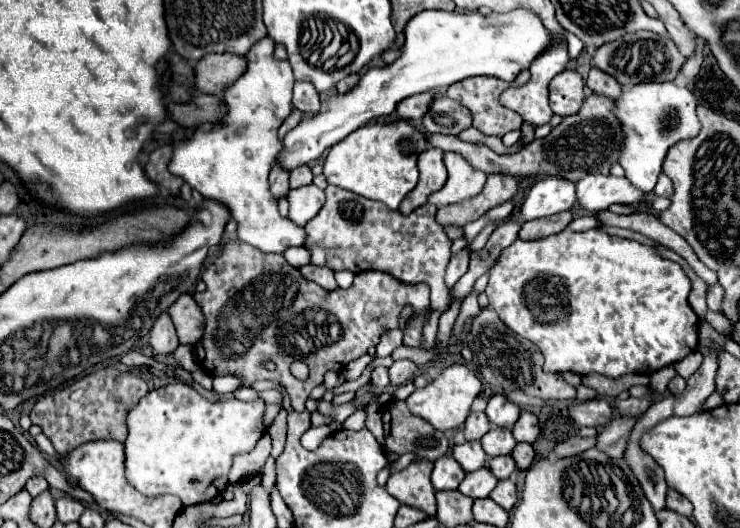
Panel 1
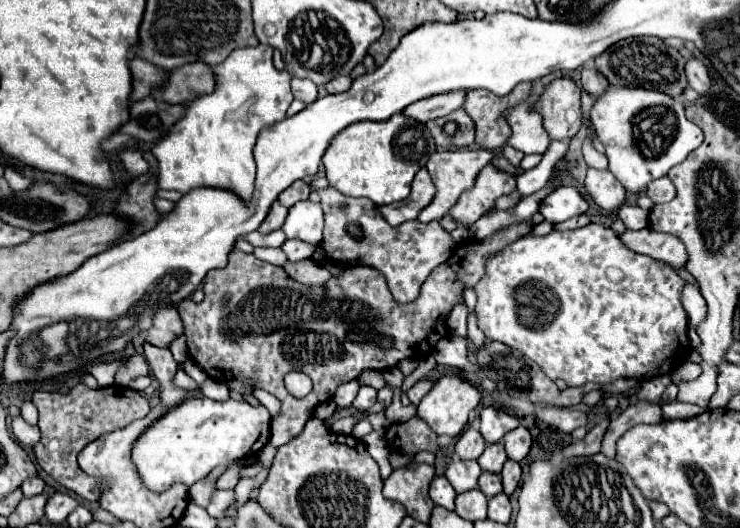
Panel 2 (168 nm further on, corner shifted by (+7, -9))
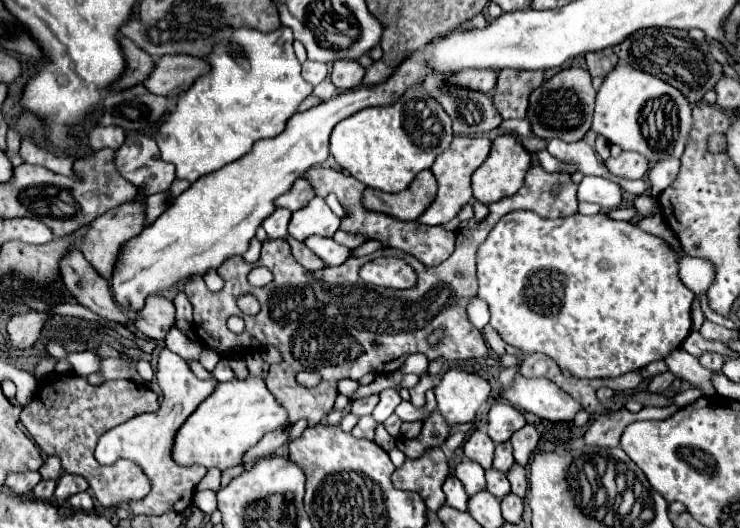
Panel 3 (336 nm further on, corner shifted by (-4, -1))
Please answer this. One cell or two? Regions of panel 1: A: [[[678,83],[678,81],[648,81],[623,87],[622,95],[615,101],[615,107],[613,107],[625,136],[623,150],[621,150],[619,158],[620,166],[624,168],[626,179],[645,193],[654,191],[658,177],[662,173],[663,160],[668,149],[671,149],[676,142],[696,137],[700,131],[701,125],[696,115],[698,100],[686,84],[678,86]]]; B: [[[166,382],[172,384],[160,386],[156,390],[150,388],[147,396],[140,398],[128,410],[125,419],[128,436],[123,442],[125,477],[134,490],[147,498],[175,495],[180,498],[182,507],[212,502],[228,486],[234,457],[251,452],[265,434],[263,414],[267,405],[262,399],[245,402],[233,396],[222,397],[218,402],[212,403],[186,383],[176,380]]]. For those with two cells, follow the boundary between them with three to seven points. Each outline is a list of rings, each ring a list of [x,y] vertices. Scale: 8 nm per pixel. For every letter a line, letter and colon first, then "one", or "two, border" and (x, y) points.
A: one
B: one

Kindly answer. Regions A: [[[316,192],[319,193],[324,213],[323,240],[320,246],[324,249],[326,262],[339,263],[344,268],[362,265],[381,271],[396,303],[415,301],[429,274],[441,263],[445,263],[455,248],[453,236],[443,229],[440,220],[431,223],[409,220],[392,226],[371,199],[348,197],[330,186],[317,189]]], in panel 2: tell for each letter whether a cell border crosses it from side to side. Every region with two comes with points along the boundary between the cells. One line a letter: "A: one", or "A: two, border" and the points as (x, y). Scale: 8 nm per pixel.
A: one

